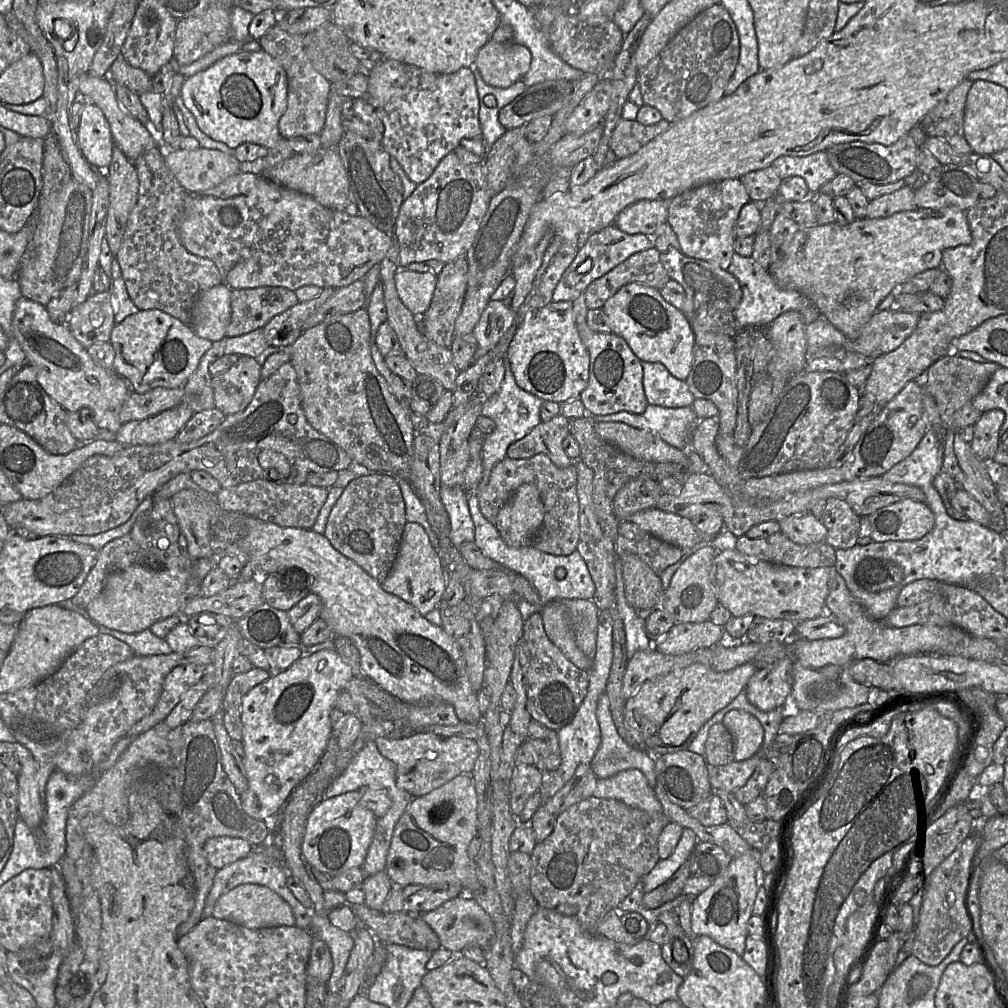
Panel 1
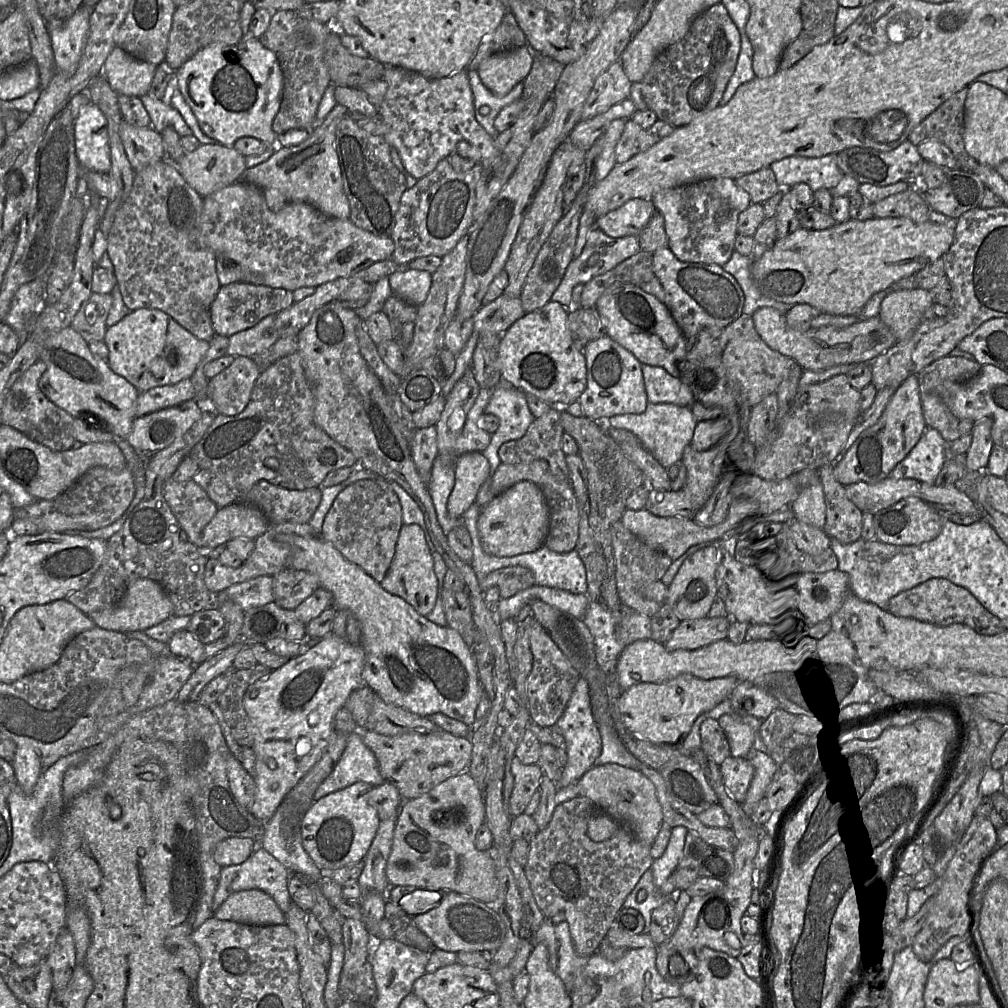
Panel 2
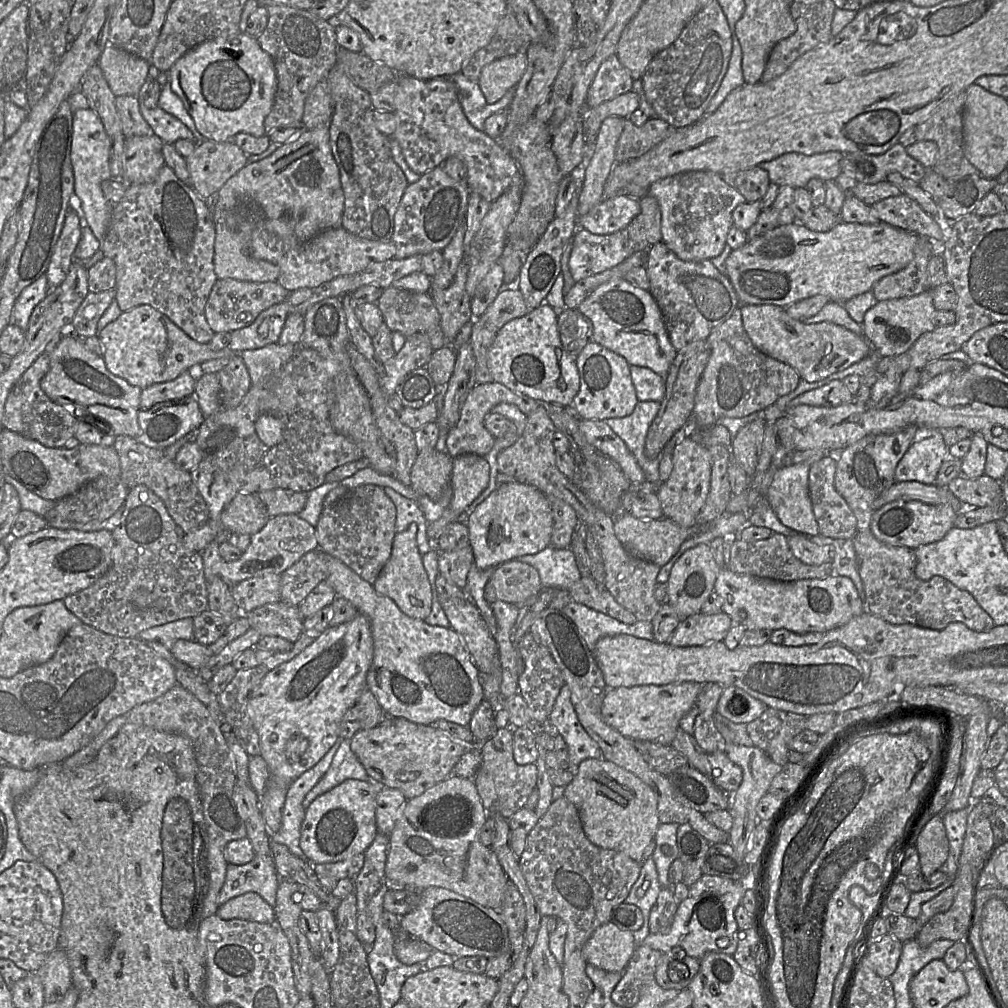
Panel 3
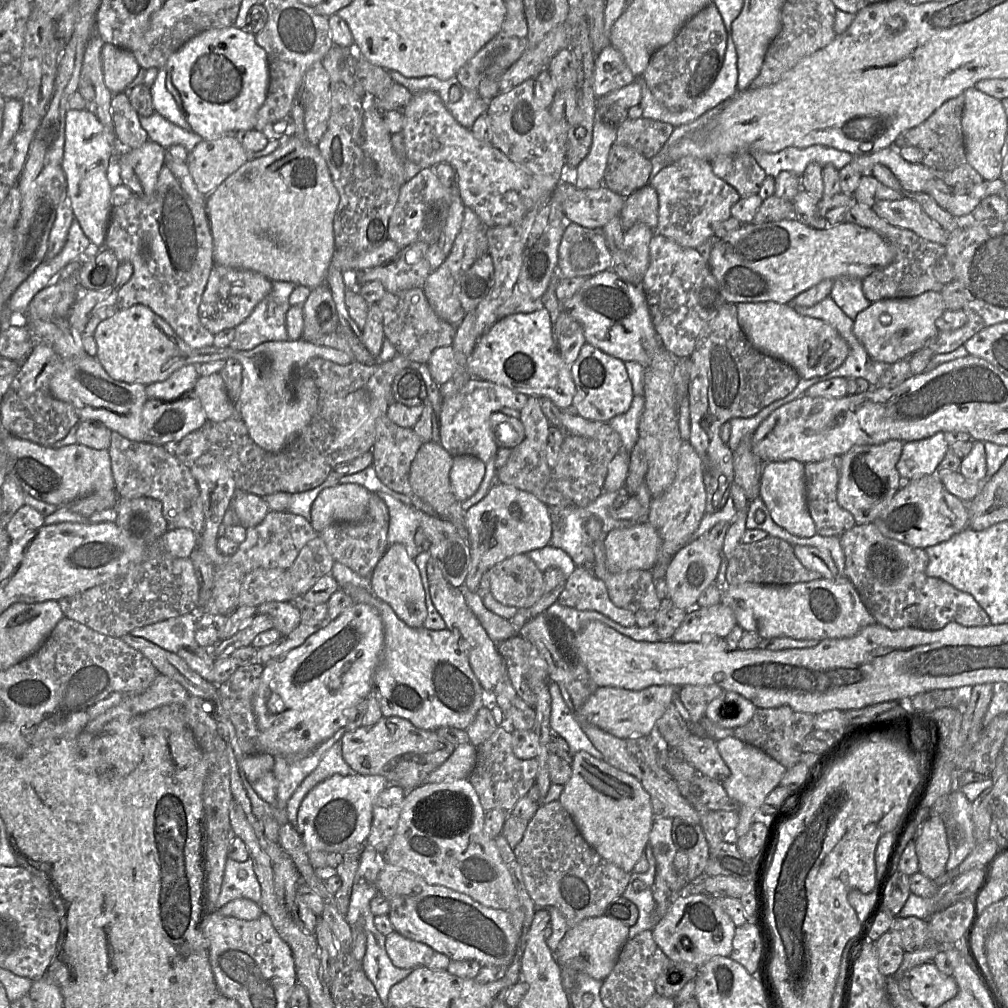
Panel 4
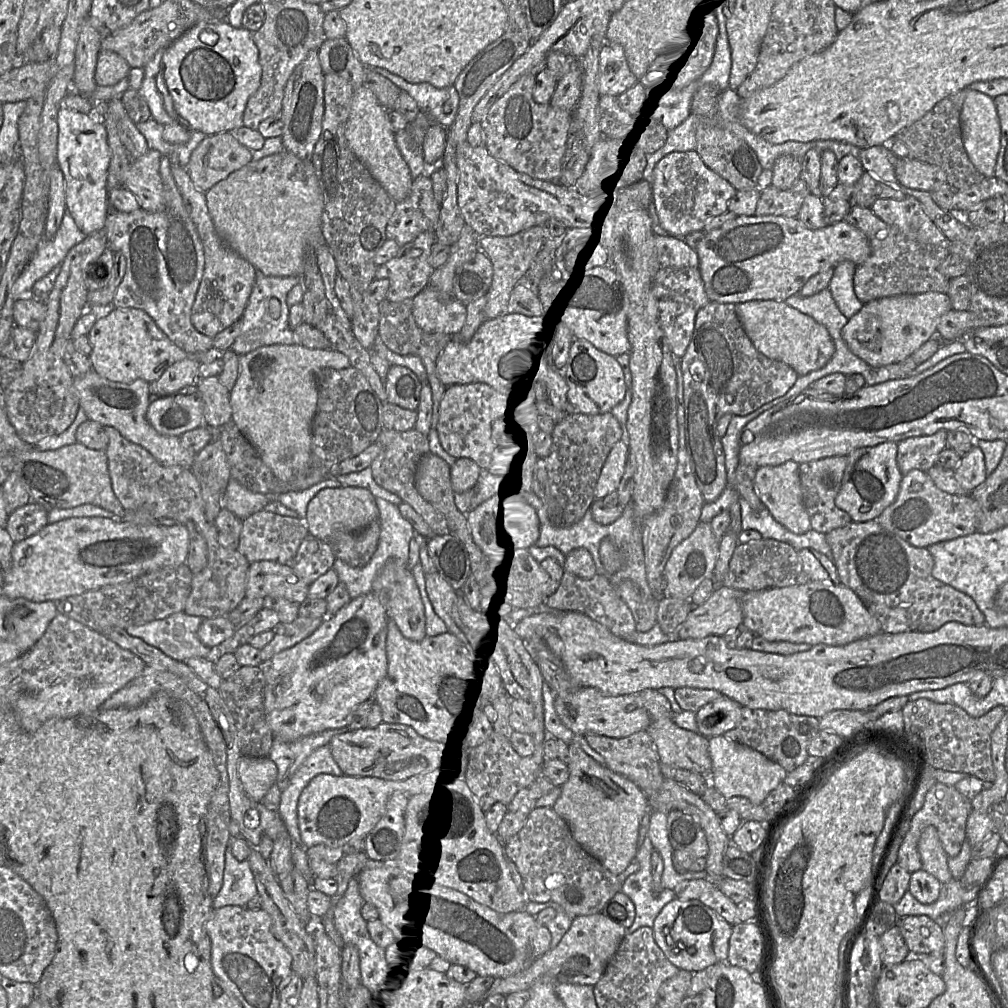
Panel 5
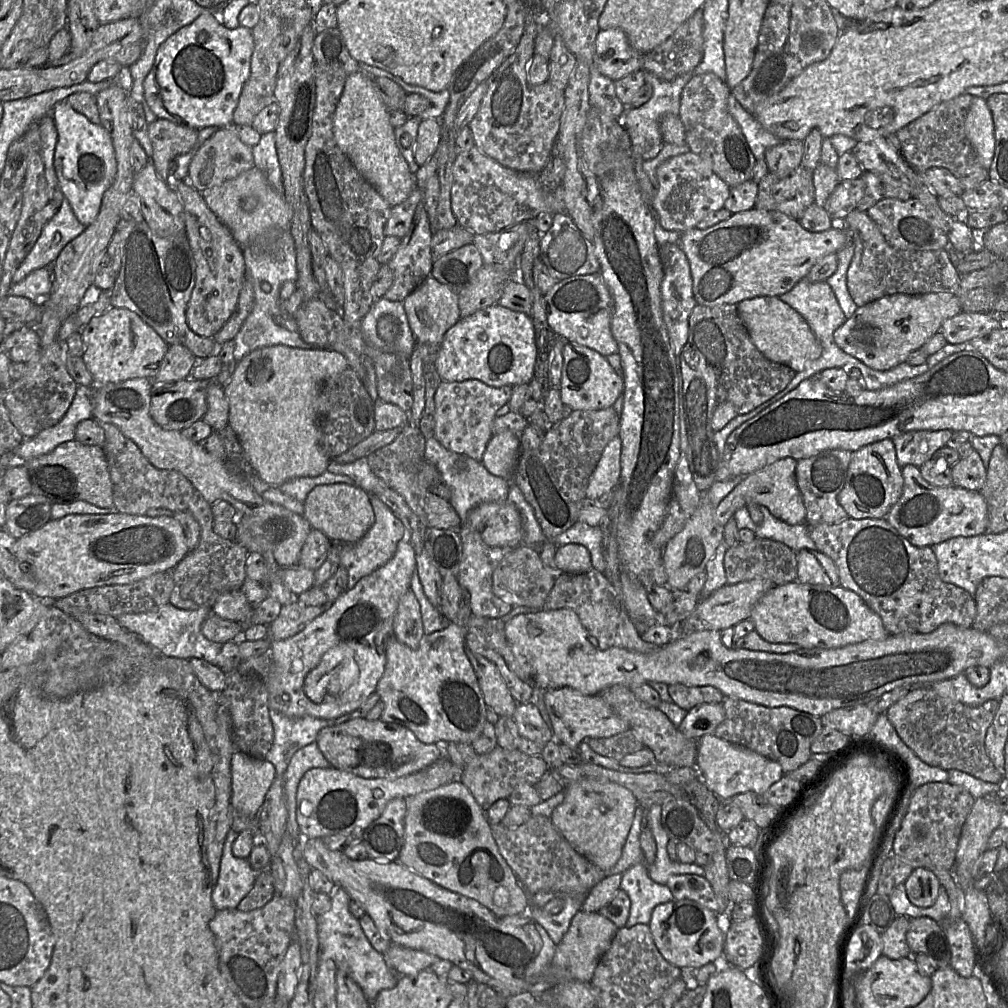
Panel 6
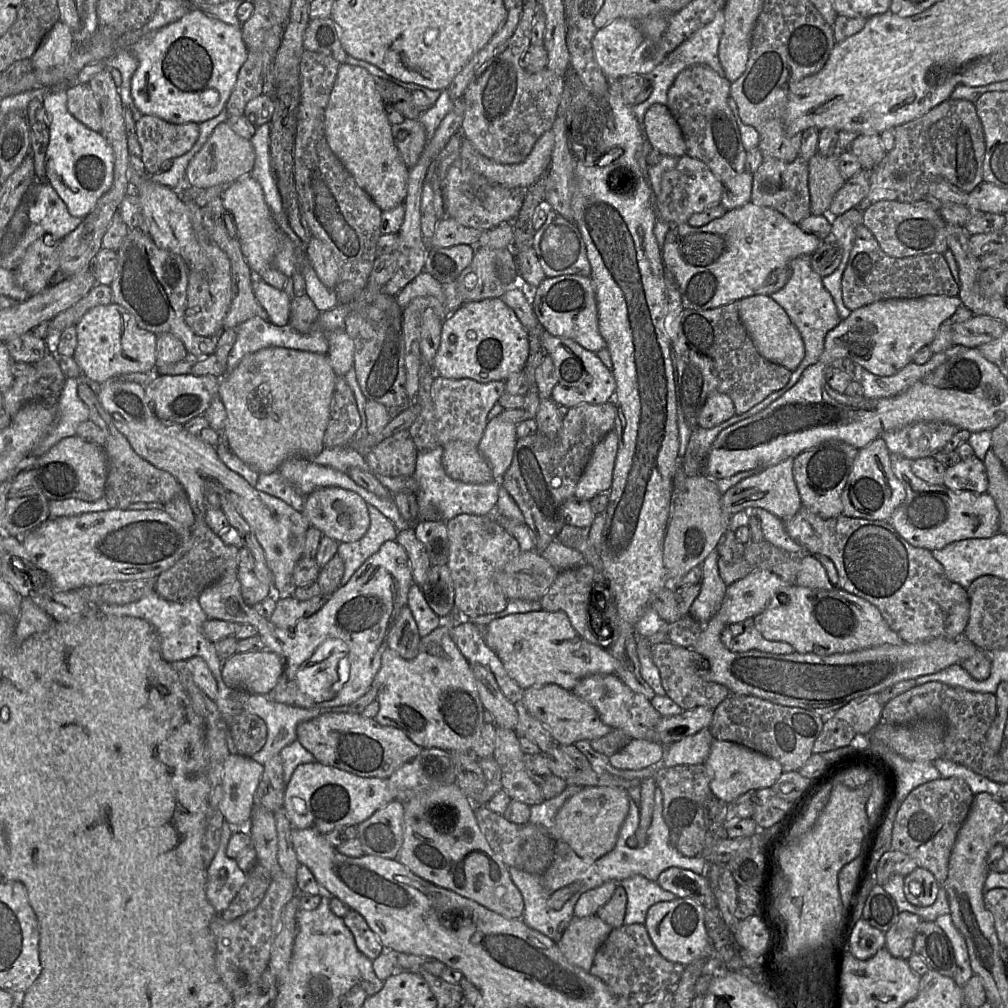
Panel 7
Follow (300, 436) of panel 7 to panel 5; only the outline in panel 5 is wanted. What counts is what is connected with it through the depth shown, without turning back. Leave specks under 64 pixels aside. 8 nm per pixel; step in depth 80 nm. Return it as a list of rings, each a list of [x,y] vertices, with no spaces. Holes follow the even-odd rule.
[[[276,344],[240,355],[239,361],[237,381],[229,391],[231,419],[272,473],[280,480],[291,480],[303,474],[310,463],[318,372],[324,368],[347,368],[351,366],[349,358],[332,349]]]

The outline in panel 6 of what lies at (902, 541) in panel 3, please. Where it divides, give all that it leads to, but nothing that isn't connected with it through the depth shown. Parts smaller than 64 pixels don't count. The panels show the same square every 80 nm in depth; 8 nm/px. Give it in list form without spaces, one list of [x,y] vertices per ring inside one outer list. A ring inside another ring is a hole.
[[[918,467],[901,468],[903,492],[884,519],[916,547],[933,546],[955,537],[976,536],[986,533],[988,506],[980,492],[956,486],[936,487],[929,484]]]

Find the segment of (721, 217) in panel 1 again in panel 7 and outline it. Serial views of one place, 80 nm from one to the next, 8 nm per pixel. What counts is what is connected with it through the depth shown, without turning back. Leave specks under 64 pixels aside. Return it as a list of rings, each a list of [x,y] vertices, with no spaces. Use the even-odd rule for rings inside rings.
[[[686,154],[679,158],[673,169],[662,175],[660,186],[656,205],[660,218],[667,224],[688,223],[693,214],[721,204],[723,183],[704,162]]]

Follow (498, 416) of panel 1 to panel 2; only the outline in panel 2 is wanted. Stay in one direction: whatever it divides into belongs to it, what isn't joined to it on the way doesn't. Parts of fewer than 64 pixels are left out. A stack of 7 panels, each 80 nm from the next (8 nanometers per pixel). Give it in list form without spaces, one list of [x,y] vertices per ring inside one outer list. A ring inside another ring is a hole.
[[[501,378],[498,385],[494,388],[494,392],[485,407],[484,414],[493,414],[499,419],[499,427],[494,434],[491,435],[491,440],[488,447],[482,452],[484,457],[488,460],[490,465],[489,476],[478,491],[475,504],[479,507],[485,506],[491,500],[490,487],[495,471],[501,464],[498,450],[500,446],[506,442],[518,440],[522,438],[530,424],[534,421],[534,416],[529,410],[525,393],[510,383],[506,382]]]

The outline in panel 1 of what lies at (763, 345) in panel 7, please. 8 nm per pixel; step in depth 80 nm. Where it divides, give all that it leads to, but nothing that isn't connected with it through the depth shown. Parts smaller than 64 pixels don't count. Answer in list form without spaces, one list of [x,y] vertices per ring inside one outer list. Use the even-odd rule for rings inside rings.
[[[896,309],[876,312],[855,339],[842,345],[846,352],[855,352],[872,359],[897,349],[915,330],[920,315]]]

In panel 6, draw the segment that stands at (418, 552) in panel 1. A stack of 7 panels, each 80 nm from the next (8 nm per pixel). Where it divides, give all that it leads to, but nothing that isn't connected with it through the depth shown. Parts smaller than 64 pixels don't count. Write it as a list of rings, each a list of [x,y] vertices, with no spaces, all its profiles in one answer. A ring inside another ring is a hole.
[[[410,589],[399,601],[394,616],[392,635],[411,649],[418,648],[425,635],[420,604]]]

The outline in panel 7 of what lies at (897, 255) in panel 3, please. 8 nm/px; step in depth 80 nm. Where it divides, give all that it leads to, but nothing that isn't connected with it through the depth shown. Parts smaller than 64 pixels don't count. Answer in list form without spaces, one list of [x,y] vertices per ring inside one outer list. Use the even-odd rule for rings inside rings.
[[[750,201],[701,227],[669,224],[661,257],[676,281],[684,309],[706,310],[779,291],[789,280],[791,260],[810,257],[822,243],[776,209]]]

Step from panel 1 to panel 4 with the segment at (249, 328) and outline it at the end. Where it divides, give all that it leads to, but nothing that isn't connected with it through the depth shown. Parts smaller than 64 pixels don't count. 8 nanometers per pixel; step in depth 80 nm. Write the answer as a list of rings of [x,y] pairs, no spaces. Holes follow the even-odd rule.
[[[215,263],[198,308],[200,322],[212,334],[236,328],[251,314],[256,305],[270,294],[271,289],[271,281],[259,273]]]

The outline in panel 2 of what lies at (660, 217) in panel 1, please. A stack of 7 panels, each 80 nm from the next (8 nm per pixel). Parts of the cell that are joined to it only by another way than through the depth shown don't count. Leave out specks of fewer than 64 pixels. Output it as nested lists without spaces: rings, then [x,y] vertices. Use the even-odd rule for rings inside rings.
[[[634,198],[595,219],[594,227],[613,238],[638,236],[656,208],[650,199]]]

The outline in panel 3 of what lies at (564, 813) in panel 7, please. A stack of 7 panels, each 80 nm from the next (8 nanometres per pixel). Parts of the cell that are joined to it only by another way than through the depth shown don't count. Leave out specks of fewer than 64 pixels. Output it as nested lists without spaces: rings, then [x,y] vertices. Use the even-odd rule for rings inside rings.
[[[604,759],[582,761],[572,781],[565,787],[564,798],[575,805],[588,840],[603,849],[621,851],[642,863],[645,849],[660,824],[657,795],[633,773]]]

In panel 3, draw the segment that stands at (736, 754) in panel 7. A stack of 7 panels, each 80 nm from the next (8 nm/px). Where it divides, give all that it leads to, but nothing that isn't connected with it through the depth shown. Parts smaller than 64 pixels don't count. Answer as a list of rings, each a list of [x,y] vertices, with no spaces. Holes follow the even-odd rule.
[[[727,744],[725,752],[731,761],[741,767],[743,772],[743,779],[739,788],[728,794],[730,796],[729,810],[733,816],[733,826],[729,831],[729,842],[737,855],[744,858],[747,853],[747,844],[759,824],[757,805],[763,796],[769,792],[772,780],[781,772],[783,766],[775,763],[762,749],[755,745]]]

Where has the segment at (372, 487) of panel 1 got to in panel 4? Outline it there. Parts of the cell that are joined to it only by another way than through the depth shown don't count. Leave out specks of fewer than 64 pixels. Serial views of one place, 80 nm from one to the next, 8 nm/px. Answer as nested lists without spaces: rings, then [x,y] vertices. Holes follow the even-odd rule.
[[[371,493],[369,503],[368,503],[367,512],[362,519],[360,519],[359,521],[356,521],[356,522],[336,522],[336,523],[333,523],[333,524],[329,525],[328,527],[326,527],[321,533],[319,533],[318,536],[322,537],[322,539],[324,540],[324,542],[327,546],[327,549],[328,549],[329,553],[331,554],[331,556],[333,557],[334,561],[339,562],[339,563],[347,566],[348,568],[350,568],[351,570],[353,570],[354,572],[356,572],[357,574],[359,574],[362,577],[369,577],[370,581],[371,581],[371,575],[372,575],[375,567],[377,566],[378,562],[383,557],[383,555],[385,554],[387,549],[390,547],[387,544],[388,528],[389,528],[389,511],[388,511],[388,508],[387,508],[385,502],[378,496],[377,493]]]

